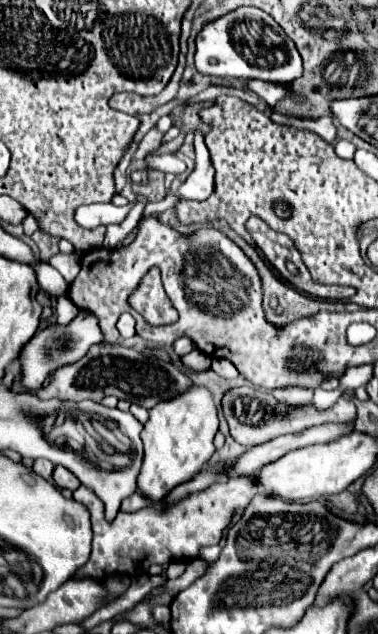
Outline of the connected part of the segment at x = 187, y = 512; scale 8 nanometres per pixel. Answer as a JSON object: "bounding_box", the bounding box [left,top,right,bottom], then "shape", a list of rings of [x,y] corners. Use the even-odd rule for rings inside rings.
{"bounding_box":[73,476,261,580],"shape":[[[233,476],[227,482],[211,484],[207,490],[189,494],[181,502],[173,504],[169,510],[163,510],[161,502],[155,502],[153,506],[137,512],[119,512],[113,522],[107,522],[103,514],[103,504],[97,498],[97,494],[91,488],[79,486],[73,492],[73,498],[85,504],[91,512],[93,552],[91,560],[79,570],[77,576],[93,576],[97,580],[105,580],[107,576],[111,576],[111,572],[119,572],[119,560],[123,562],[121,570],[129,570],[131,574],[147,572],[151,564],[193,560],[197,558],[199,548],[219,544],[223,530],[229,526],[235,508],[245,508],[259,490],[261,488],[257,480],[247,476]]]}

